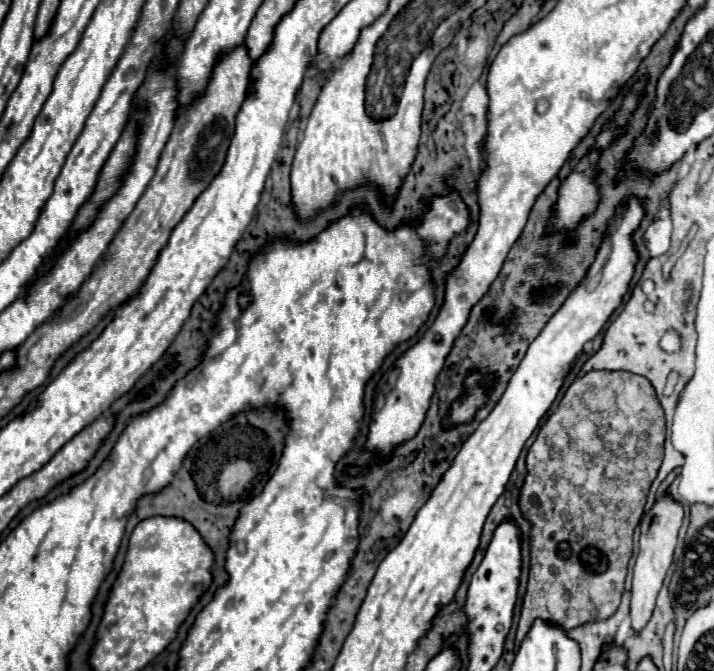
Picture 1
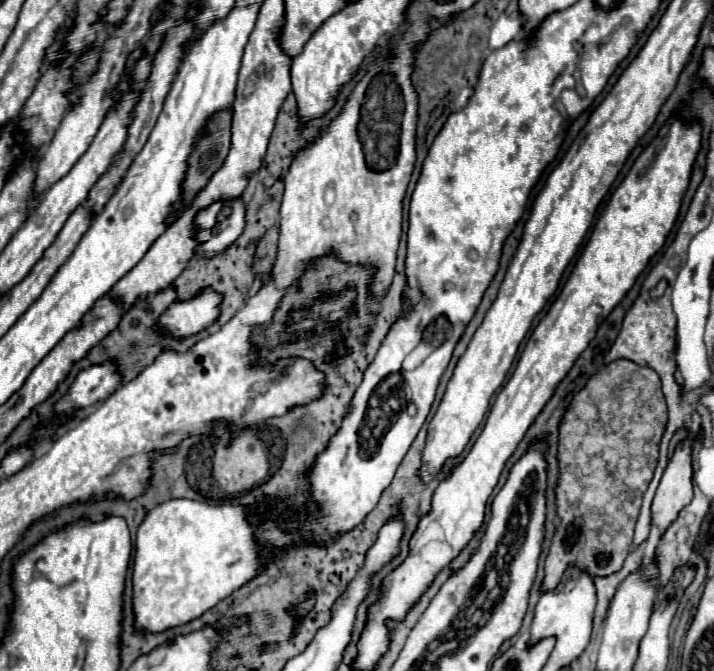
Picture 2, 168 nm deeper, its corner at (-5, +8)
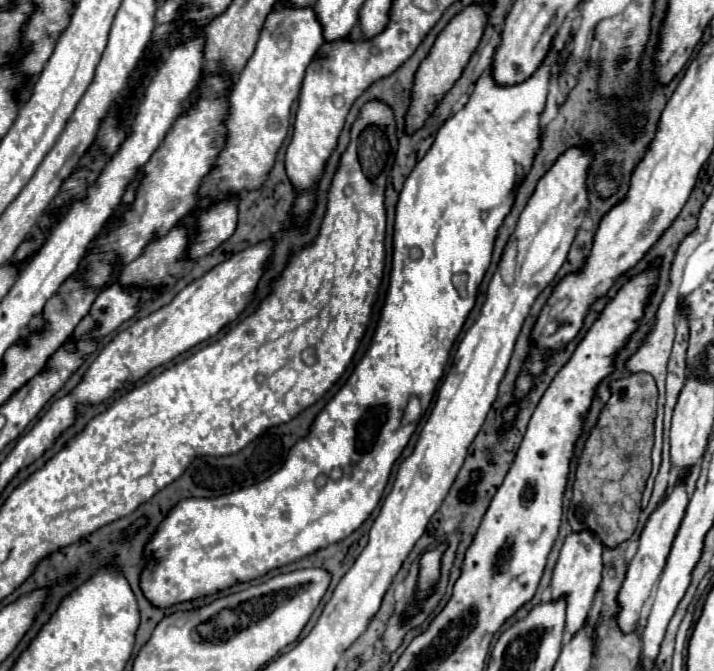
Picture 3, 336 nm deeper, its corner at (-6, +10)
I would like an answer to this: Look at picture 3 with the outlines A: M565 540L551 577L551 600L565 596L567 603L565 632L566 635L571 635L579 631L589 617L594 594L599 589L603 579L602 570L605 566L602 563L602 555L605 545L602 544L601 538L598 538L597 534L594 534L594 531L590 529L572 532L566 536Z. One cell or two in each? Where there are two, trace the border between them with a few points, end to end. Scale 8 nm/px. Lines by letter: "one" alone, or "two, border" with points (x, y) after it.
A: one

